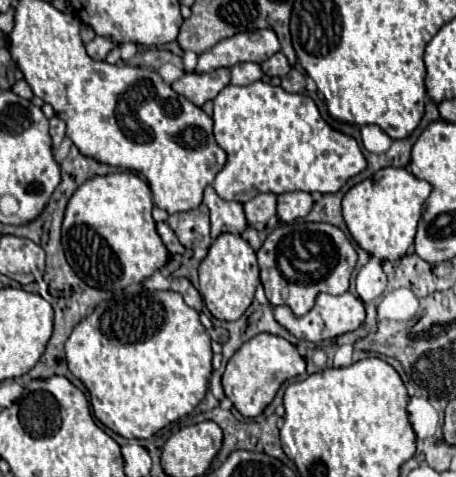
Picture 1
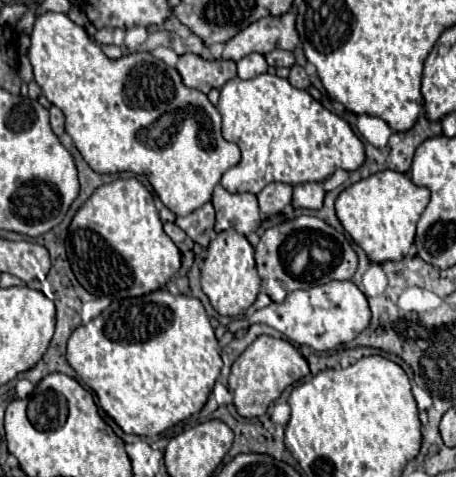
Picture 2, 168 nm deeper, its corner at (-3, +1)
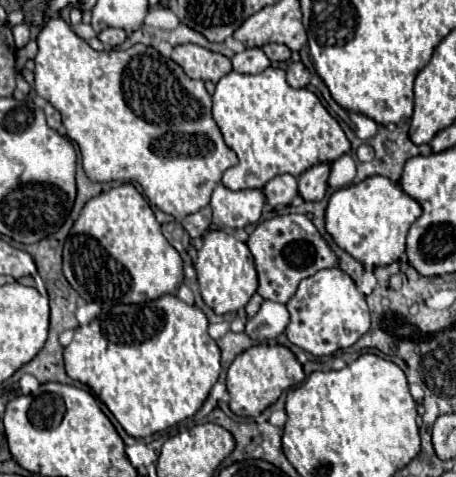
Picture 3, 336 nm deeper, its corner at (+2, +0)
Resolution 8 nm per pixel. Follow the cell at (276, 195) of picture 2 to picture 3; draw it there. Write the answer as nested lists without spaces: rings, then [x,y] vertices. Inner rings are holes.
[[[280,174],[276,178],[272,178],[264,188],[262,188],[266,202],[278,212],[280,208],[286,208],[294,202],[294,198],[298,196],[298,184],[296,178],[290,174]]]

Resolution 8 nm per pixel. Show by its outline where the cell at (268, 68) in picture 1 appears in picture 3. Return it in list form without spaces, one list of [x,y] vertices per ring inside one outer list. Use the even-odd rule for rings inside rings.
[[[266,44],[264,54],[270,58],[270,62],[288,62],[290,60],[290,48],[282,46],[282,44]]]

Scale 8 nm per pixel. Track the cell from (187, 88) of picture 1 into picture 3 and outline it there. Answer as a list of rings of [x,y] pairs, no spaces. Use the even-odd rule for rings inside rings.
[[[196,44],[176,46],[172,60],[182,66],[182,70],[194,80],[212,80],[214,84],[232,70],[232,64],[226,56],[200,48]]]

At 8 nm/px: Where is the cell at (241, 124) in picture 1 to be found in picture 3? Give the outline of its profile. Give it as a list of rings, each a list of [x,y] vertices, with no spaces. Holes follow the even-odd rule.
[[[266,68],[260,74],[226,74],[218,84],[212,96],[212,116],[226,140],[226,144],[236,152],[238,164],[228,168],[222,176],[222,184],[230,190],[248,190],[248,188],[264,188],[278,174],[300,176],[308,168],[320,162],[334,162],[340,156],[350,152],[350,142],[340,128],[340,124],[328,114],[328,110],[320,104],[318,96],[306,88],[294,90],[286,82],[286,74],[280,68]]]

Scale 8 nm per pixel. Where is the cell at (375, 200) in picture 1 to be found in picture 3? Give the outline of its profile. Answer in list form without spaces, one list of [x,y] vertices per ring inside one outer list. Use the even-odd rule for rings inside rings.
[[[370,176],[360,184],[340,188],[330,196],[326,208],[326,230],[340,248],[366,268],[388,266],[404,254],[408,228],[420,218],[420,214],[422,206],[410,198],[400,184],[390,182],[390,178]]]

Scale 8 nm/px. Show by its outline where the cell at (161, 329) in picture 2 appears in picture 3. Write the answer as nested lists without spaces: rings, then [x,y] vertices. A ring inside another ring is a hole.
[[[174,294],[144,304],[118,304],[108,314],[100,314],[90,324],[74,330],[74,340],[64,348],[66,372],[70,378],[86,384],[130,436],[144,438],[194,416],[208,398],[220,374],[220,350],[206,330],[208,318],[204,312],[178,300]]]

